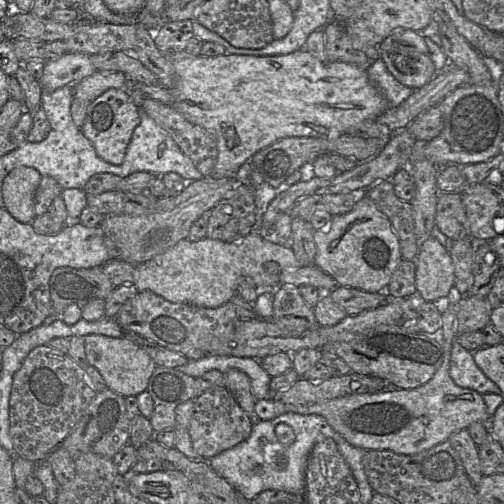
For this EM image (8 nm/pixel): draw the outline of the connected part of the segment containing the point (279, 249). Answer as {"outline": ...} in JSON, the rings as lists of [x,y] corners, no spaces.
{"outline":[[[252,231],[241,240],[230,243],[208,237],[196,242],[182,239],[162,254],[135,266],[133,284],[138,291],[149,290],[173,303],[214,308],[230,301],[237,294],[237,286],[244,279],[251,279],[259,288],[276,288],[280,285],[280,276],[283,271],[300,267],[301,263],[289,245],[271,242],[264,239],[259,233]]]}

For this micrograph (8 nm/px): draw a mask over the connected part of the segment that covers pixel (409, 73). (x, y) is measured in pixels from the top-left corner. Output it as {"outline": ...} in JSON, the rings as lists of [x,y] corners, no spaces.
{"outline":[[[397,28],[377,46],[379,58],[391,75],[413,90],[437,73],[424,38],[420,32]]]}

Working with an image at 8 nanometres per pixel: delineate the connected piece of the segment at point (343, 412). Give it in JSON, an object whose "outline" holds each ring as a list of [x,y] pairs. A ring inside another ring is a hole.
{"outline":[[[453,287],[452,294],[448,295],[448,297],[449,303],[445,310],[441,312],[442,363],[433,377],[425,384],[413,389],[390,389],[374,393],[352,394],[308,404],[288,404],[272,398],[260,399],[256,400],[254,406],[254,419],[270,420],[287,412],[295,412],[303,415],[318,414],[323,416],[337,433],[355,447],[362,448],[366,451],[388,450],[402,455],[414,455],[428,450],[447,441],[454,433],[462,429],[468,429],[472,423],[480,422],[489,426],[491,417],[487,412],[483,396],[475,390],[456,385],[449,375],[452,344],[458,334],[456,318],[457,302],[462,296],[457,295]]]}

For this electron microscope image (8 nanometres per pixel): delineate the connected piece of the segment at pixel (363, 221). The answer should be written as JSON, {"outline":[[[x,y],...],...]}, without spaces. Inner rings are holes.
{"outline":[[[367,196],[359,197],[351,210],[334,215],[329,223],[314,231],[314,266],[329,274],[338,286],[366,292],[384,292],[402,260],[398,237],[389,219]]]}

